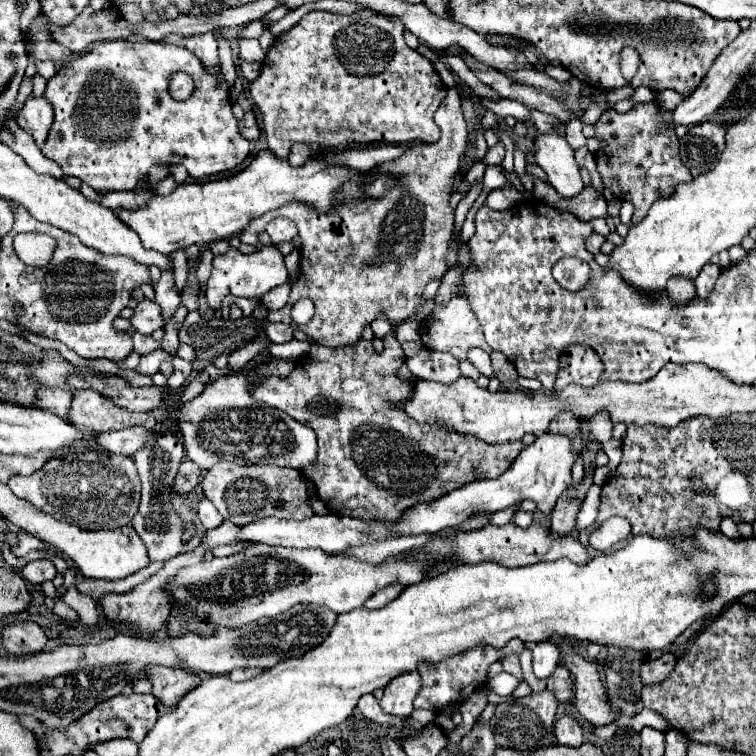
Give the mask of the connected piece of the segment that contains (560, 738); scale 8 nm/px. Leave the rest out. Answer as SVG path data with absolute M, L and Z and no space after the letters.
M563 716L555 724L555 738L557 738L557 744L561 746L579 748L581 746L581 726L571 716Z

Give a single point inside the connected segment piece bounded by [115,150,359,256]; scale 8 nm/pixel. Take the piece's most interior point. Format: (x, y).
(194, 213)

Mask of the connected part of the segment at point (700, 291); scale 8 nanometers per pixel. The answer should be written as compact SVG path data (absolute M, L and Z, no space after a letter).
M707 264L707 266L703 266L701 274L693 280L699 298L707 298L707 296L711 294L711 290L713 290L713 286L715 286L719 274L721 274L719 266L715 266L715 264Z

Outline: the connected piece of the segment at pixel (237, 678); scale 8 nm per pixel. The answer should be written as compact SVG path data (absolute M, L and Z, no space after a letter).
M237 668L237 670L233 670L231 674L229 674L229 678L233 680L233 682L245 682L245 680L251 680L251 678L255 678L255 676L259 676L263 670L253 670L253 668Z

